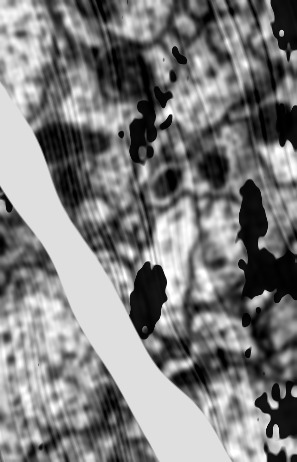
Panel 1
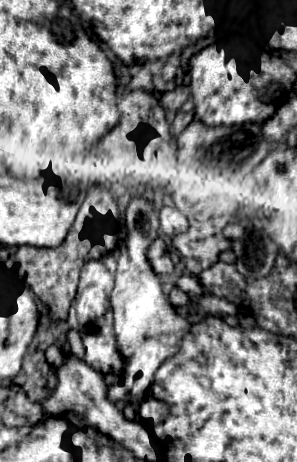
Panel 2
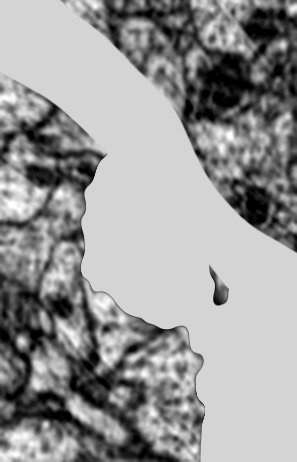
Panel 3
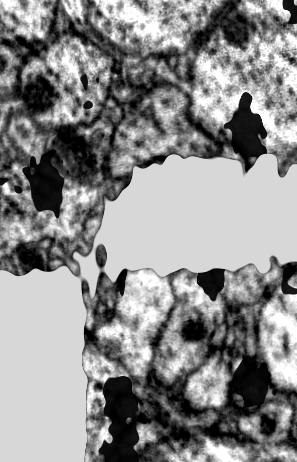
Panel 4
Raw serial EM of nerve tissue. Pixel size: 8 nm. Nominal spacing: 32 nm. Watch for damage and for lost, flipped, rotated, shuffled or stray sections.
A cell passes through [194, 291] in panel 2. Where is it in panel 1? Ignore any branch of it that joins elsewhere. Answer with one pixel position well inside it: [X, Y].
[130, 220]

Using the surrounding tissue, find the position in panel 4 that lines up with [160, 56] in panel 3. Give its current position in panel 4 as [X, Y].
[141, 125]

